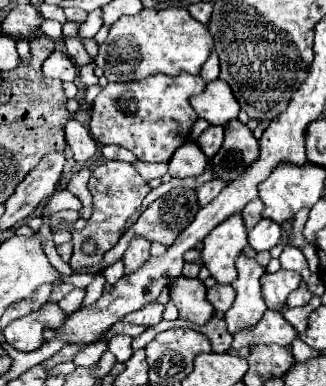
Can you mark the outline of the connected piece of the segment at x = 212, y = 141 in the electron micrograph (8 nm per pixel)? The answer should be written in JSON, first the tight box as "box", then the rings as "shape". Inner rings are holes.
{"box":[198,126,224,158],"shape":[[[210,126],[210,128],[206,128],[206,130],[200,134],[198,146],[202,148],[202,152],[204,152],[208,158],[212,158],[212,156],[220,150],[222,140],[224,140],[224,128],[222,128],[222,126]]]}

